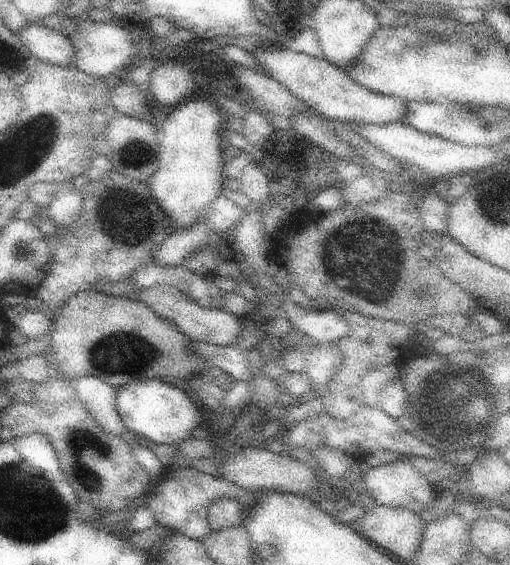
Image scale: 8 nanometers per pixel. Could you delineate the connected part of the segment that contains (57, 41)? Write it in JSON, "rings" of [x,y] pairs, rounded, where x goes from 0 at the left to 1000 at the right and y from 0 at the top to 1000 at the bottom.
{"rings":[[[57,42],[35,64],[75,106],[118,119],[147,117],[147,87],[125,57]]]}

